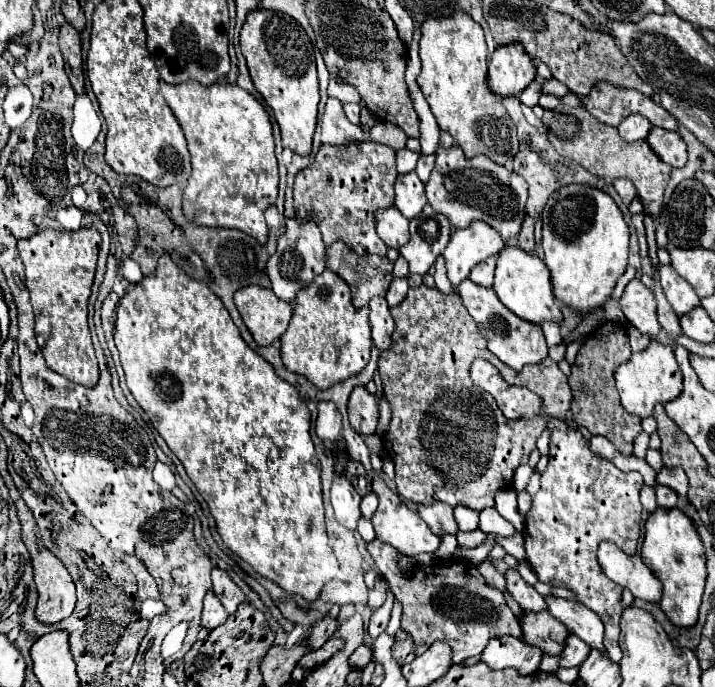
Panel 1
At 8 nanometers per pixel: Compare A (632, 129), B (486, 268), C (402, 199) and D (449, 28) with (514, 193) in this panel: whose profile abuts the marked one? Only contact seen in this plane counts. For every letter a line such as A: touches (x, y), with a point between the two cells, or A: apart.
A: apart
B: apart
C: touches (425, 193)
D: touches (477, 155)

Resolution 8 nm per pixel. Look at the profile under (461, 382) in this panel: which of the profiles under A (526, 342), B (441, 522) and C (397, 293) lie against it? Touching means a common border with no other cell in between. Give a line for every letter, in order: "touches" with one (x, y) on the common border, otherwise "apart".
A: touches (486, 340)
B: touches (436, 502)
C: touches (402, 300)

